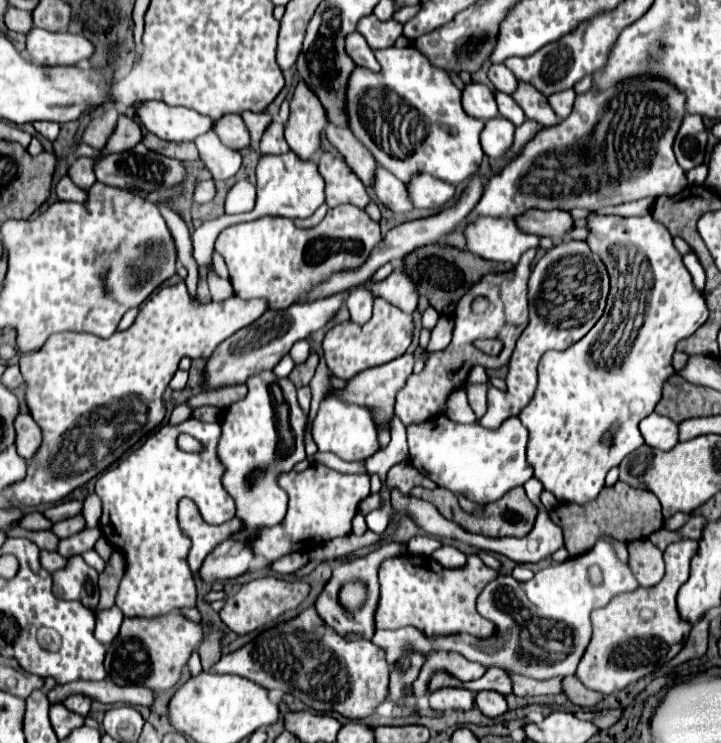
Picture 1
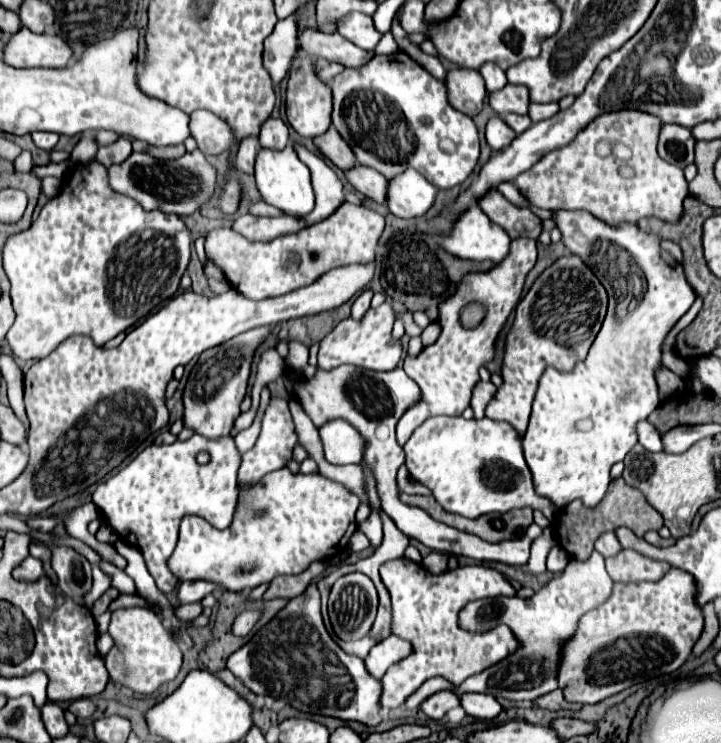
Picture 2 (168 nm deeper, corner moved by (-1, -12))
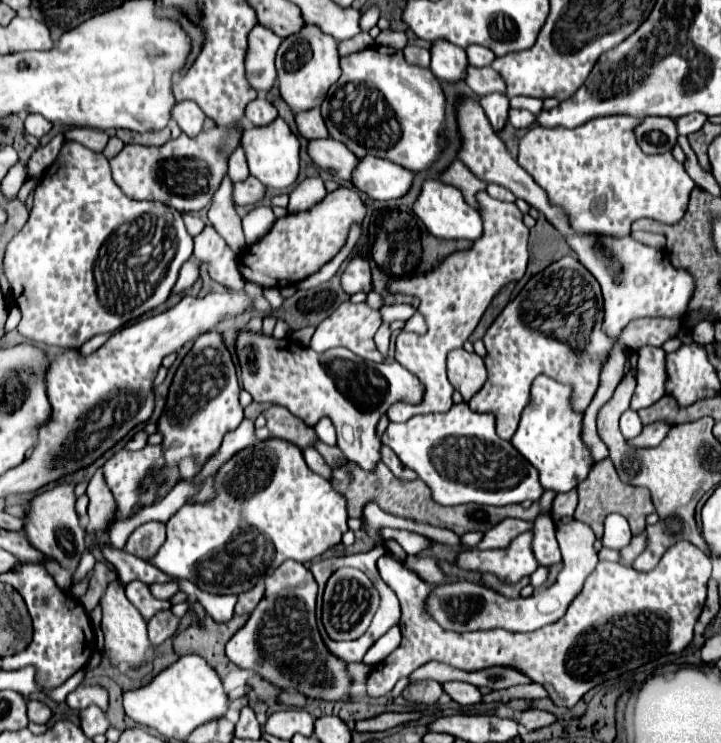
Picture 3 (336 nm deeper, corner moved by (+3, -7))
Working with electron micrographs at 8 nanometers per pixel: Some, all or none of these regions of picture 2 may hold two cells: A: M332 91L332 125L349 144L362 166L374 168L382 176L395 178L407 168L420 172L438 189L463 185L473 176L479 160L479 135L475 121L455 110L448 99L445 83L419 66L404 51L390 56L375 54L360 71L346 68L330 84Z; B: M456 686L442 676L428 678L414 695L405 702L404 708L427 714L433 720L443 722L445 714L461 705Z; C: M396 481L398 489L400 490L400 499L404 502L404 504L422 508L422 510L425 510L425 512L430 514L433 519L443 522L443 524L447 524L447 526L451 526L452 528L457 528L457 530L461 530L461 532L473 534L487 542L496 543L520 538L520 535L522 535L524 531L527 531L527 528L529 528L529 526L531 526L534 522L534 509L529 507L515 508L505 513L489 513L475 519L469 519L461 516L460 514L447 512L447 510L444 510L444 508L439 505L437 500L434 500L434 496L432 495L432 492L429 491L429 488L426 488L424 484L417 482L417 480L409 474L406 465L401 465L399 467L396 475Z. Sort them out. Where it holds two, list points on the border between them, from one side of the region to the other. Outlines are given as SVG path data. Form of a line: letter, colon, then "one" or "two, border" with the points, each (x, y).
A: one
B: two, border (454, 692), (442, 689), (433, 693), (419, 707), (420, 711)
C: two, border (400, 493), (416, 494), (432, 495)

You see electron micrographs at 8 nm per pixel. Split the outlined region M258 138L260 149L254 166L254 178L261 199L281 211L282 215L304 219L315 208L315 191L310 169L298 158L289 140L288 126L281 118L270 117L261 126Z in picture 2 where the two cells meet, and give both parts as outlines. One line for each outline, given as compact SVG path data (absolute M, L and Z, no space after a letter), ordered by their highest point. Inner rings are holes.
M269 118L258 134L260 148L268 151L284 151L290 145L288 126L281 118Z
M287 145L284 151L268 151L260 148L254 166L256 188L261 199L277 208L282 215L304 219L304 216L313 213L315 208L315 191L311 182L311 172L300 158L298 158L293 145Z

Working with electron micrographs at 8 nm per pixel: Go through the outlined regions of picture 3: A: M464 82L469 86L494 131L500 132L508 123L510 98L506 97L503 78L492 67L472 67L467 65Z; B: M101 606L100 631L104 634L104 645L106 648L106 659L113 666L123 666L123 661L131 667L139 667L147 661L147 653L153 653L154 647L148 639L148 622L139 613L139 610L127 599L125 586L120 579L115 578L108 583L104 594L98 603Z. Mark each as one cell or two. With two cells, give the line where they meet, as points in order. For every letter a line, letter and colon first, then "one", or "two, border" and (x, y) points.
A: two, border (505, 94), (501, 91), (493, 91), (477, 98)
B: one

